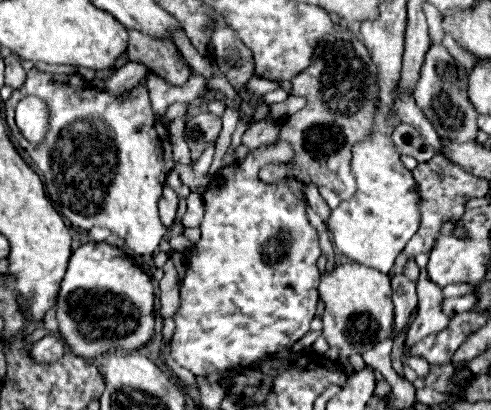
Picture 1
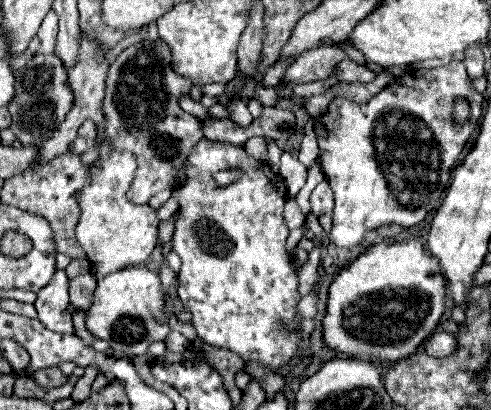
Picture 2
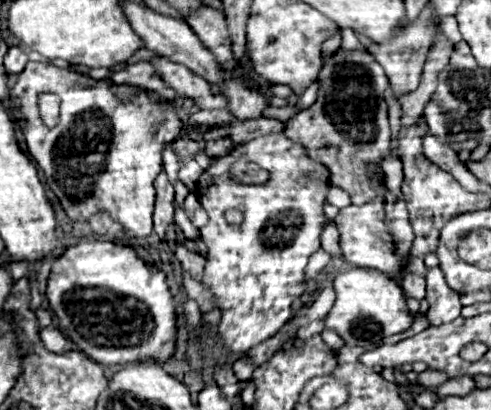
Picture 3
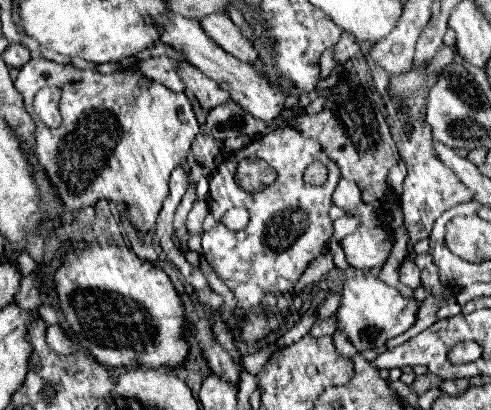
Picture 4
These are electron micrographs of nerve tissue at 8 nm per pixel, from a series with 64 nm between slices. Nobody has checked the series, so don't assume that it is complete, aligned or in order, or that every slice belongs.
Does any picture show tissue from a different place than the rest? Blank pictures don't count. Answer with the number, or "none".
none

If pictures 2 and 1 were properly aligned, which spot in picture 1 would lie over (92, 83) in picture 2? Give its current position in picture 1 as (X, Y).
(396, 81)

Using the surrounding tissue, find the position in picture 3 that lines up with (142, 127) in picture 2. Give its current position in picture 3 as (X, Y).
(347, 129)

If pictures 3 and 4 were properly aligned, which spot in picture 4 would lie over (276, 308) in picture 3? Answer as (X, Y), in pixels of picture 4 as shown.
(280, 314)

